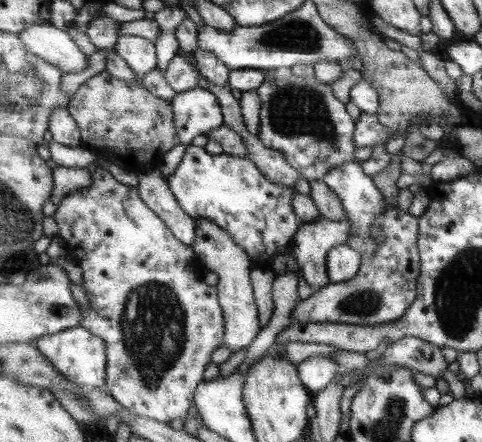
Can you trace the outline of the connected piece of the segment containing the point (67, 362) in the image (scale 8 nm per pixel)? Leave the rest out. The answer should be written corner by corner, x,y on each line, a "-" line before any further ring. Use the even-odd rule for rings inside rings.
80,326
69,328
53,335
43,335
34,342
48,360
51,360
52,368
63,373
70,382
87,386
88,388
104,388
107,370
107,345
103,337
89,332

